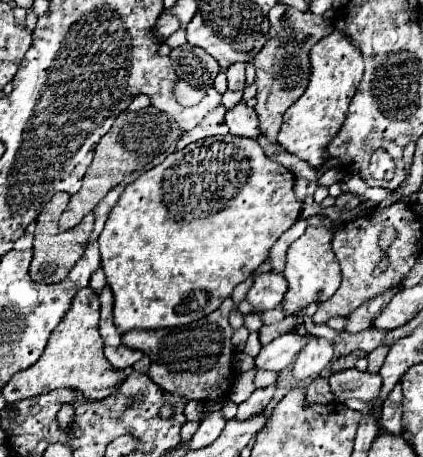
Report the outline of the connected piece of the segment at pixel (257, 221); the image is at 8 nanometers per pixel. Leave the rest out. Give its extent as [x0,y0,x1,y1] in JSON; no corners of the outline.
[98,136,302,332]

